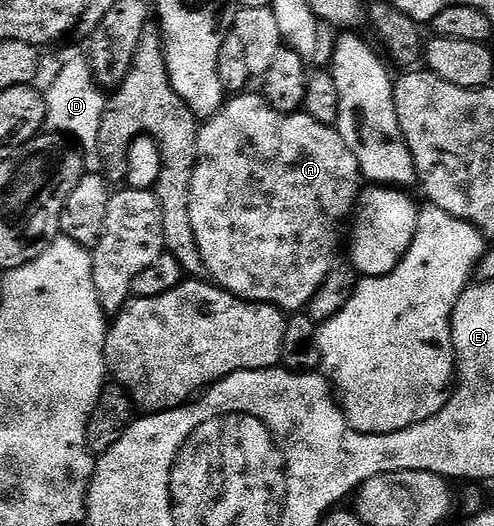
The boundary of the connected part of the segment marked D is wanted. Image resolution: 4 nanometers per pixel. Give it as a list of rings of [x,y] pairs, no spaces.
[[[85,59],[70,60],[53,79],[46,98],[46,126],[51,132],[58,132],[72,138],[83,151],[85,169],[88,173],[102,173],[103,165],[97,151],[98,131],[106,109],[105,92],[92,73],[89,62]]]

